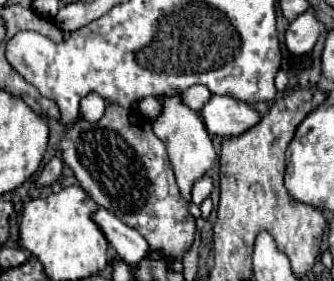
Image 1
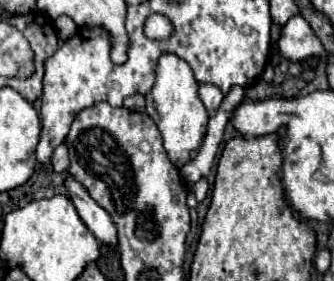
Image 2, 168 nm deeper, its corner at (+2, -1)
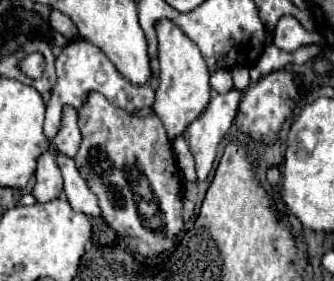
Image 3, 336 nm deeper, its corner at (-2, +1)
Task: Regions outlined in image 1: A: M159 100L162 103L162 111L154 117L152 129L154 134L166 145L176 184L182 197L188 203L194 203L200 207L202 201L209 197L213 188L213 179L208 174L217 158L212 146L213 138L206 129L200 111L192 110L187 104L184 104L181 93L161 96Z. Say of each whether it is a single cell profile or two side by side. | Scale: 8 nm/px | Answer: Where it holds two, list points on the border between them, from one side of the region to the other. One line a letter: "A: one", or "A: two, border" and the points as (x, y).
A: two, border (207, 173), (198, 177), (191, 185), (191, 202)

